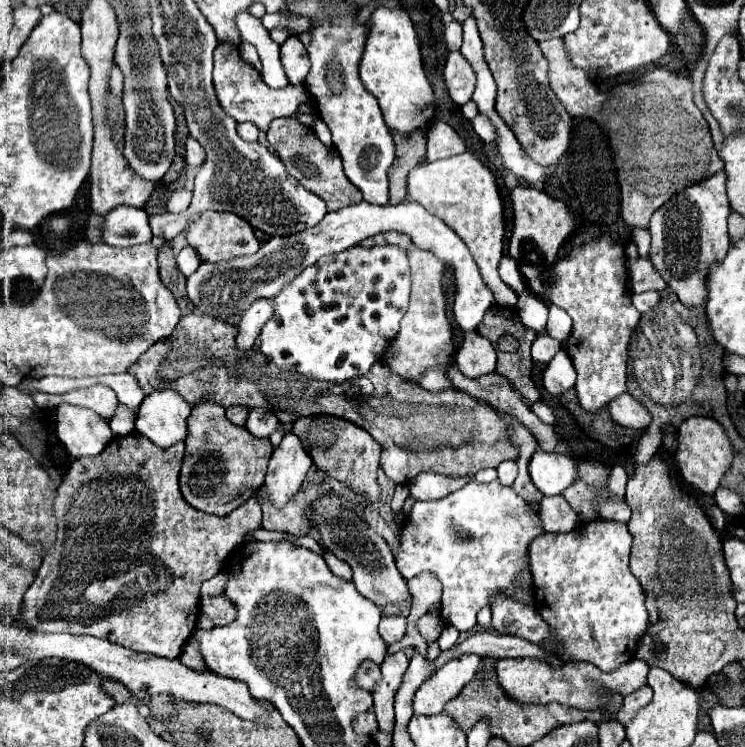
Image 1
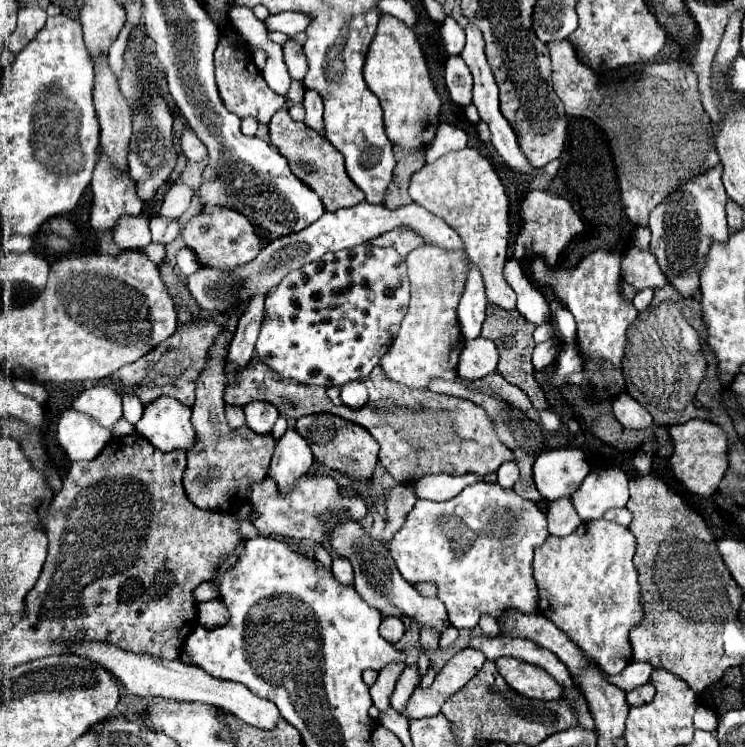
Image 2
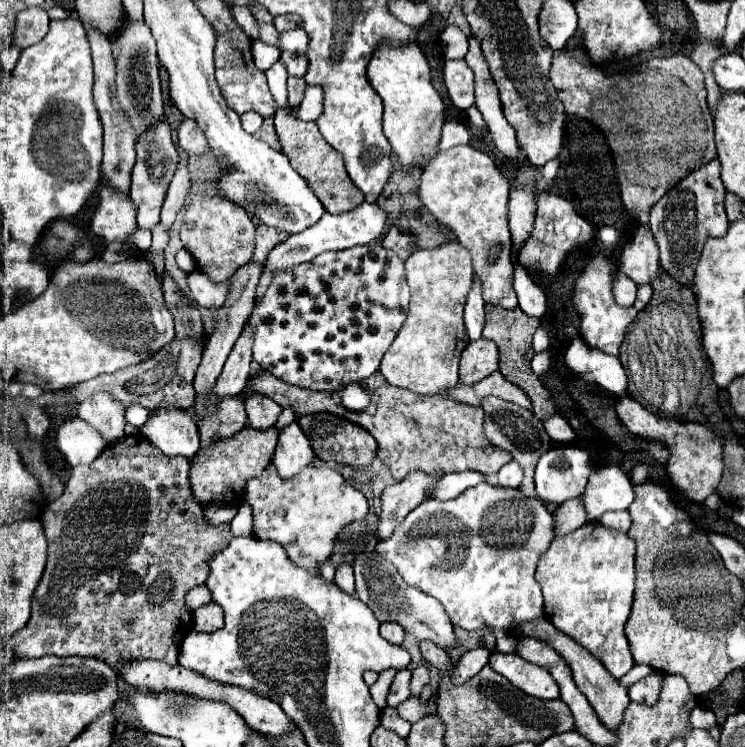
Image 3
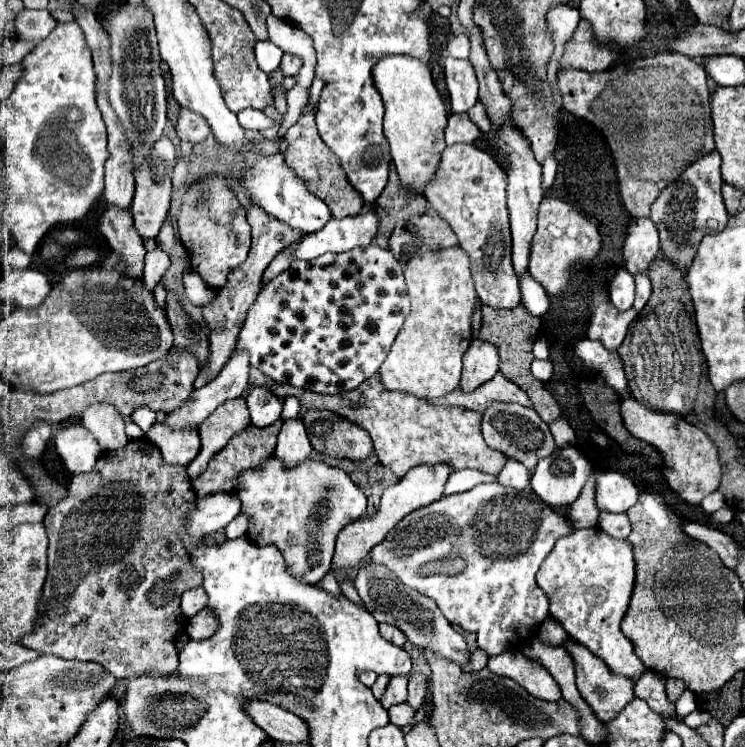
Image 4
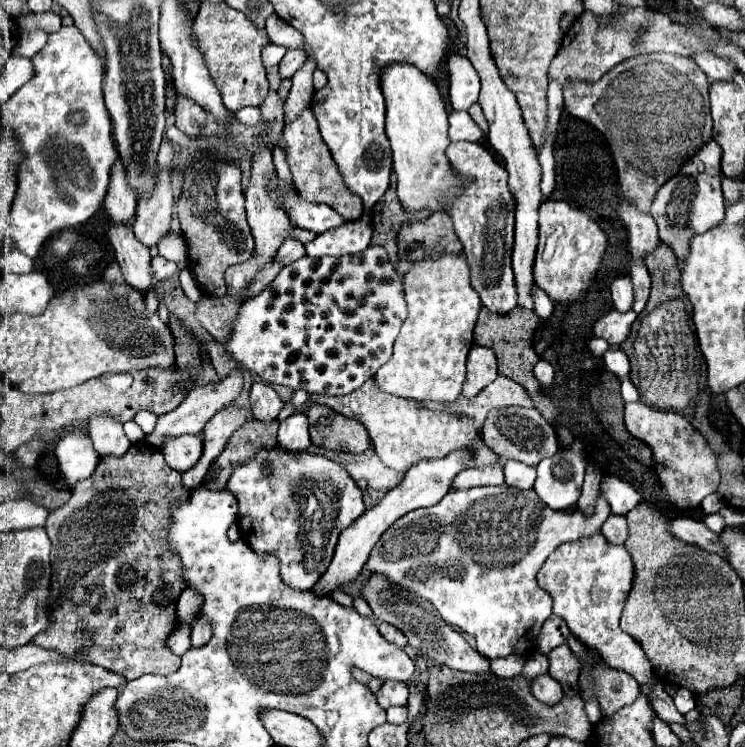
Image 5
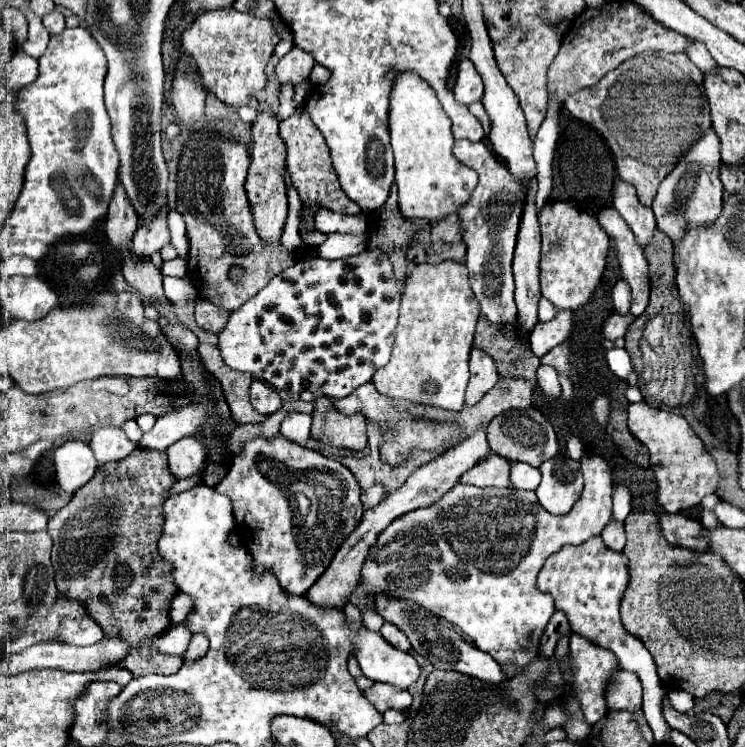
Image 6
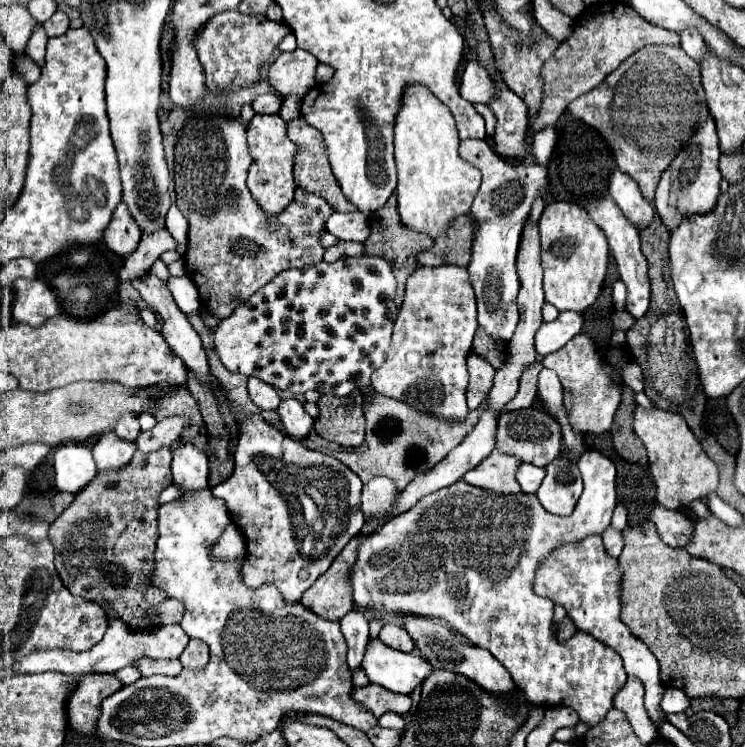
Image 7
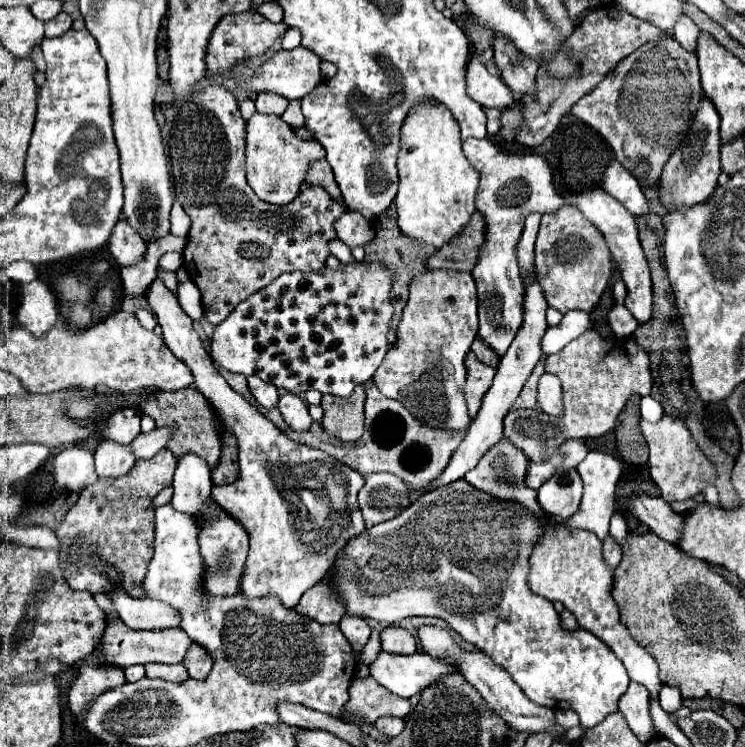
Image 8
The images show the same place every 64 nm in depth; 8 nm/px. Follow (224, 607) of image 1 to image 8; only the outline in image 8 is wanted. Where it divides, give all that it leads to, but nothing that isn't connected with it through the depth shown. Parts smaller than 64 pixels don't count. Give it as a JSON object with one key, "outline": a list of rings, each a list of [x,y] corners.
{"outline":[[[192,644],[188,656],[184,658],[184,666],[188,668],[190,678],[204,680],[210,674],[210,670],[212,670],[212,658],[206,654],[206,650],[202,646]]]}

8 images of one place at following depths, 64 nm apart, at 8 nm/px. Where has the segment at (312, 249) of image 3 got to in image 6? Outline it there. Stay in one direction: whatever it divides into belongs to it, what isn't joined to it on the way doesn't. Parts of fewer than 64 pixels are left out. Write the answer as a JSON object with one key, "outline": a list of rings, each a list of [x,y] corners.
{"outline":[[[328,234],[328,240],[316,248],[316,254],[326,260],[356,256],[366,250],[366,236],[354,234]]]}

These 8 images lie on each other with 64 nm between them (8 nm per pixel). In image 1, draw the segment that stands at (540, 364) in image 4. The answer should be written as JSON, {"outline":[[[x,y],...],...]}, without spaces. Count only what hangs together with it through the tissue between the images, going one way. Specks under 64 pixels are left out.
{"outline":[[[538,336],[532,344],[532,360],[548,364],[548,360],[552,360],[560,348],[562,344],[556,342],[552,336]]]}

